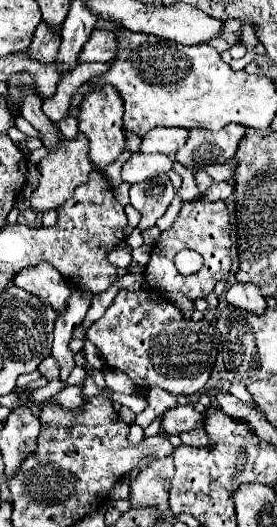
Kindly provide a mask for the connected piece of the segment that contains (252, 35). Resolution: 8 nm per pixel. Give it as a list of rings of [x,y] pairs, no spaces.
[[[242,23],[242,29],[240,29],[240,41],[248,47],[248,49],[252,49],[254,45],[256,45],[256,31],[254,31],[254,25],[252,23]]]

